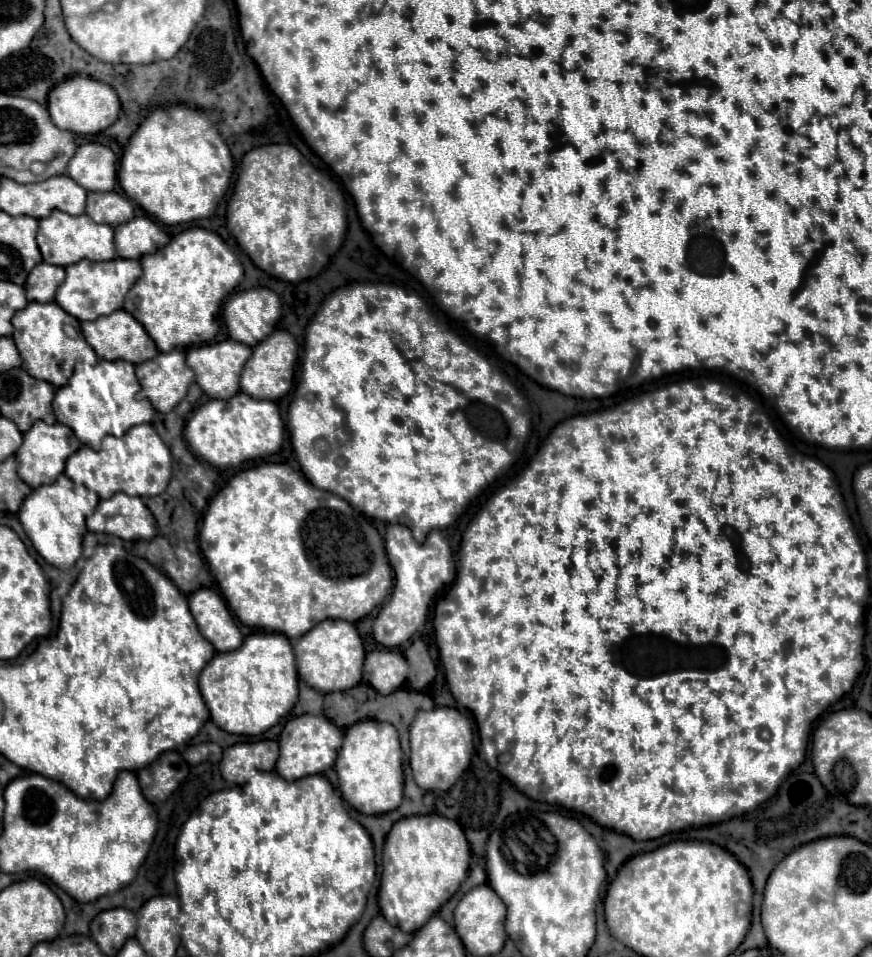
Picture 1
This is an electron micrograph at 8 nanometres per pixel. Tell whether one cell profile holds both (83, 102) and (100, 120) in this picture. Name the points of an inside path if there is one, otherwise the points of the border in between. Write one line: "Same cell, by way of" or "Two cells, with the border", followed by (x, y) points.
Same cell, by way of (94, 109)

